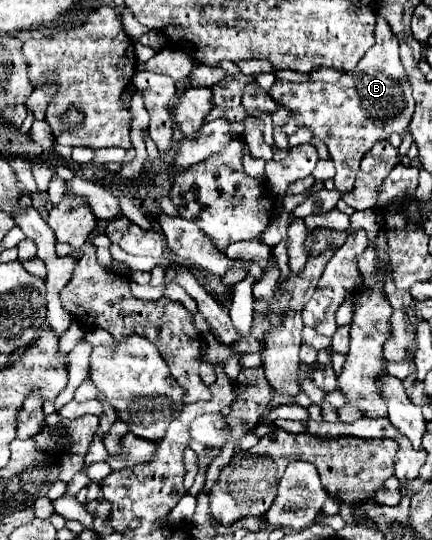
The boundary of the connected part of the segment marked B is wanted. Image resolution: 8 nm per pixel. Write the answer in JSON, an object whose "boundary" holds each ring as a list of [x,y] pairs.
{"boundary":[[[377,18],[375,40],[377,42],[361,58],[361,62],[355,66],[355,70],[347,72],[335,84],[329,84],[329,82],[293,84],[293,82],[285,80],[276,80],[273,90],[269,92],[275,100],[279,100],[283,106],[287,106],[291,110],[289,122],[285,126],[285,134],[291,136],[291,134],[297,132],[299,126],[305,124],[307,128],[311,128],[313,136],[317,136],[325,142],[325,146],[327,146],[329,154],[333,156],[337,168],[349,170],[349,176],[357,174],[361,158],[365,156],[365,152],[369,152],[373,148],[375,142],[387,140],[391,134],[407,134],[409,122],[411,122],[411,116],[413,116],[413,110],[415,110],[411,86],[409,86],[409,80],[405,78],[405,70],[403,70],[401,60],[399,60],[399,42],[397,42],[397,36],[393,34],[393,30],[389,30],[389,22],[385,22],[385,18]]]}

